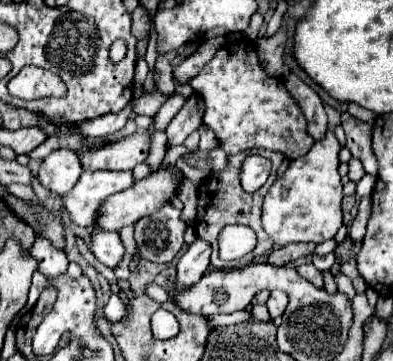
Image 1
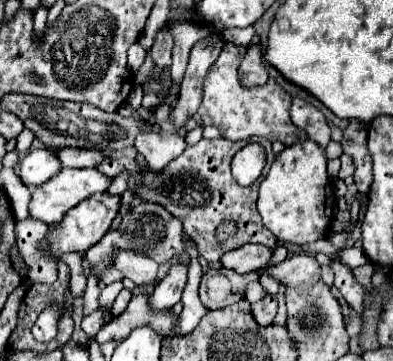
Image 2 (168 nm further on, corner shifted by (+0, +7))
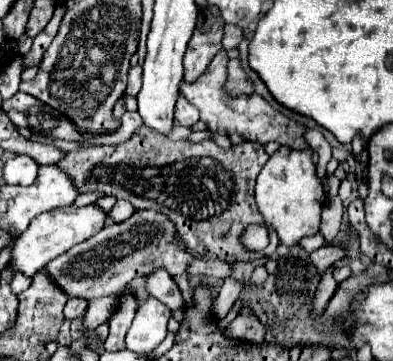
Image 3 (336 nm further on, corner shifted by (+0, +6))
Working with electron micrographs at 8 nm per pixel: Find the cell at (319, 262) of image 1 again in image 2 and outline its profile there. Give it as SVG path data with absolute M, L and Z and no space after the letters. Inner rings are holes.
M352 247L352 249L342 249L342 253L340 253L340 261L342 261L344 265L348 265L350 269L354 269L354 267L360 267L360 265L368 263L370 259L366 257L366 253L364 253L362 249Z

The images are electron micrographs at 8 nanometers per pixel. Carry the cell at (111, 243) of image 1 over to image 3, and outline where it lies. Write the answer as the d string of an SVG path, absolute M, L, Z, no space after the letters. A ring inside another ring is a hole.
M162 268L154 270L154 274L146 276L146 290L150 296L156 296L160 302L164 302L170 310L178 310L178 308L186 306L176 282Z

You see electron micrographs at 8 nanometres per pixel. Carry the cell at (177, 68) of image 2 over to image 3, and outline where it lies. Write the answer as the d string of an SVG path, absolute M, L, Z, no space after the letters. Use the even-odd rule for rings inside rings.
M180 94L180 98L178 98L178 102L176 102L176 112L174 112L174 116L176 116L176 120L178 120L182 126L188 126L188 128L198 122L198 110L196 110L190 102L186 102L186 98L182 98L182 94Z

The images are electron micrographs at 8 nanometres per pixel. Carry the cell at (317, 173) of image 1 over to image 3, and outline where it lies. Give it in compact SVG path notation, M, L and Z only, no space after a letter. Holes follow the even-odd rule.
M282 146L270 156L256 182L256 204L264 216L264 224L274 228L280 236L280 244L296 246L302 238L314 236L320 226L320 212L326 200L322 180L316 176L312 162L312 150L290 150Z

